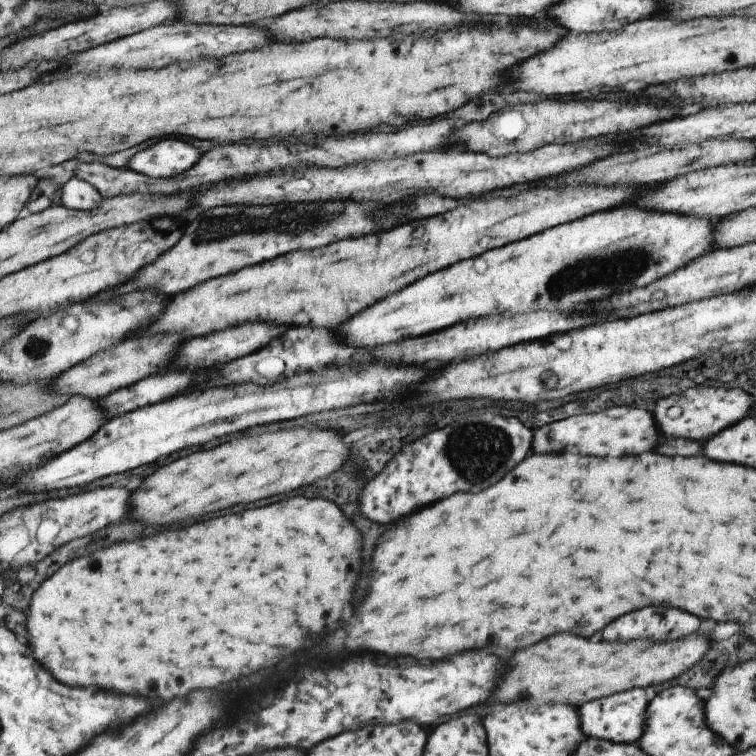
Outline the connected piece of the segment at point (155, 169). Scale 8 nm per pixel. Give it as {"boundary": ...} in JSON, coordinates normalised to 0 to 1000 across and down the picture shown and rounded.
{"boundary":[[[217,183],[177,204],[168,222],[206,237],[228,235],[251,225],[262,209],[265,201],[254,190],[235,183]]]}

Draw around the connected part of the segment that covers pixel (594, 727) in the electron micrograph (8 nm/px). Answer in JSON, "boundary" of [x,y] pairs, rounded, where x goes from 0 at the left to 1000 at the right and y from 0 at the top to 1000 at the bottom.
{"boundary":[[[833,911],[810,921],[778,929],[767,937],[767,955],[770,968],[776,975],[792,976],[813,983],[843,983],[853,967],[853,952],[856,951],[856,937],[858,929],[854,926],[852,911]]]}

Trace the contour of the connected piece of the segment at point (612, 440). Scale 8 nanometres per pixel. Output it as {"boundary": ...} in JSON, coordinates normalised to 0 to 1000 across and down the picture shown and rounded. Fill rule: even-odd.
{"boundary":[[[812,537],[791,548],[757,550],[725,563],[717,563],[706,571],[706,598],[738,598],[754,595],[770,603],[847,603],[857,595],[865,595],[873,585],[868,558],[862,545],[839,537]]]}

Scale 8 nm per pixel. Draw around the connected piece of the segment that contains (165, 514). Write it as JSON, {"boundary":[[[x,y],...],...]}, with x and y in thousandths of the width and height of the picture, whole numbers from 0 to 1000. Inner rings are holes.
{"boundary":[[[386,566],[333,579],[310,579],[288,593],[225,611],[196,630],[172,656],[175,683],[180,683],[180,690],[201,696],[246,693],[312,667],[328,667],[328,661],[360,659],[407,643],[447,622],[458,606],[460,590],[439,569]]]}

